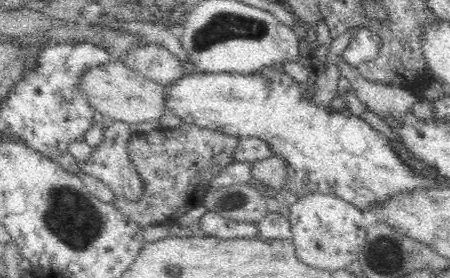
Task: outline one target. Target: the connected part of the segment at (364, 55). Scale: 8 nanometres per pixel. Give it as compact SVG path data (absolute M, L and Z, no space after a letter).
M362 27L353 34L343 52L343 57L348 65L358 68L364 62L374 60L380 48L382 48L382 41L377 30L372 27Z

